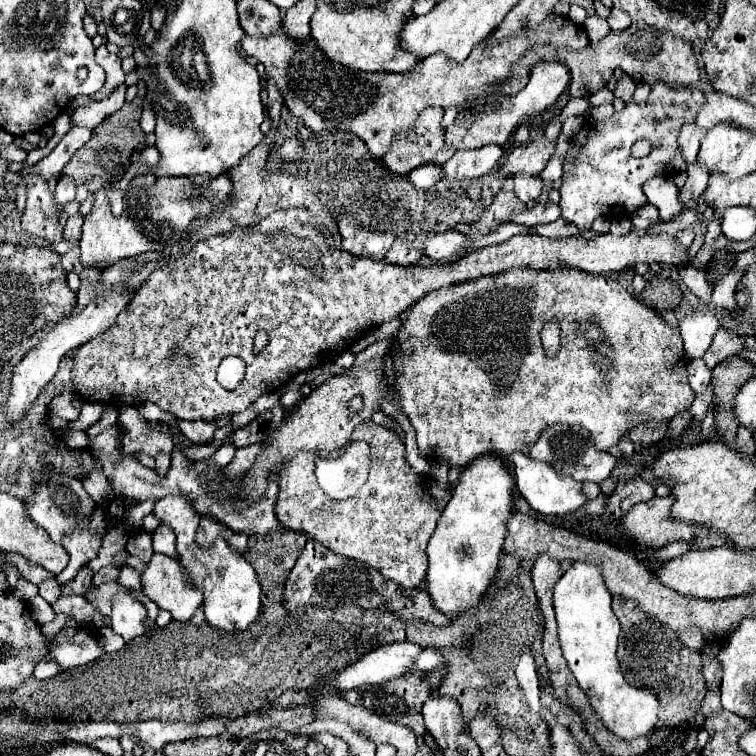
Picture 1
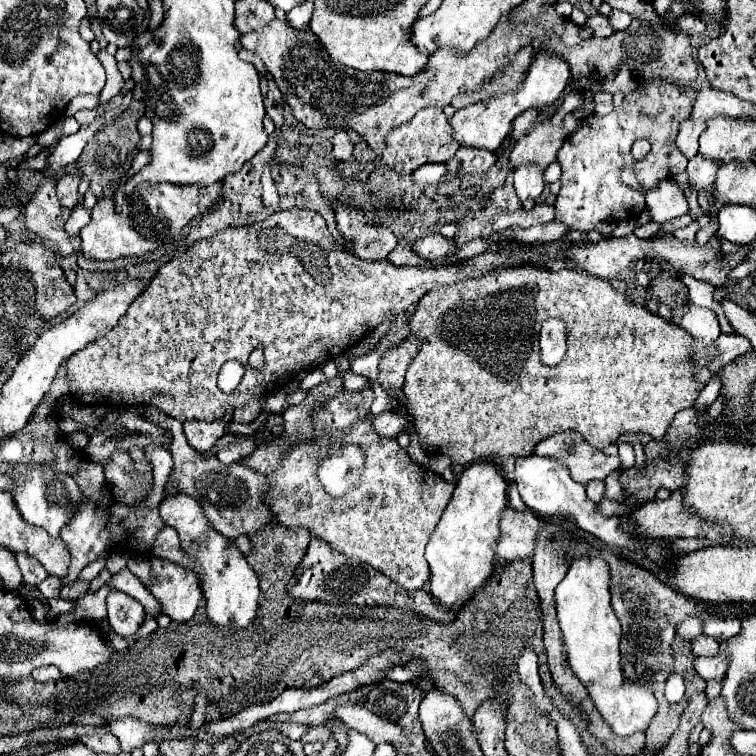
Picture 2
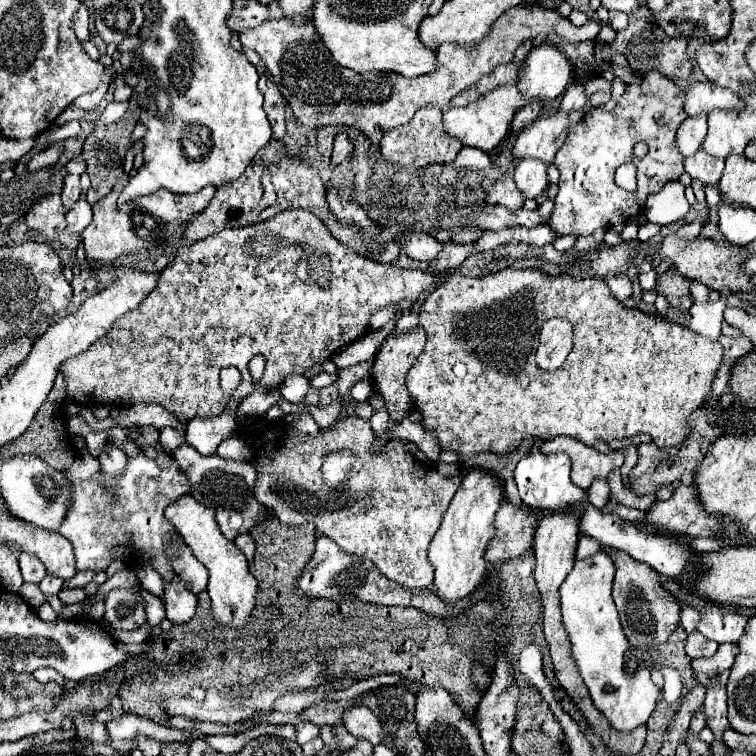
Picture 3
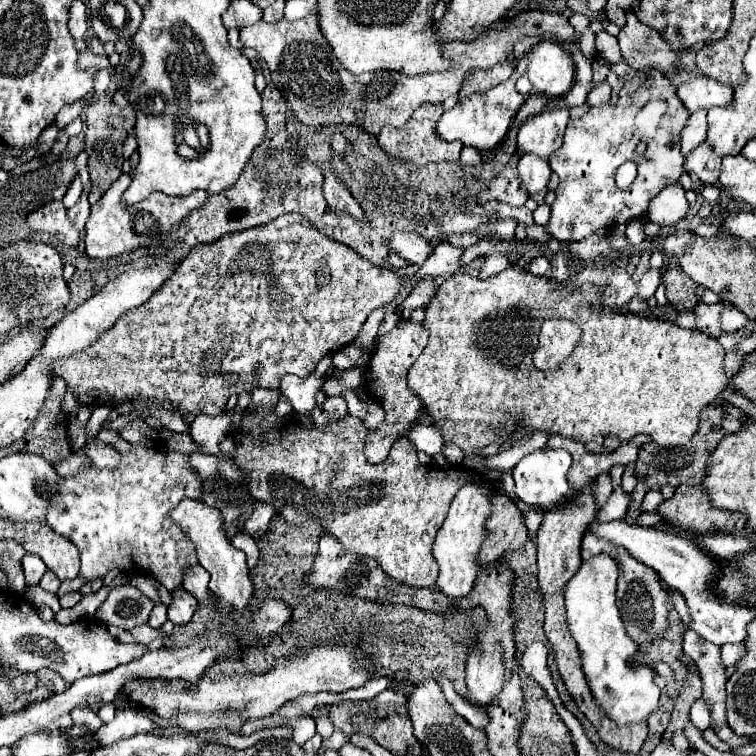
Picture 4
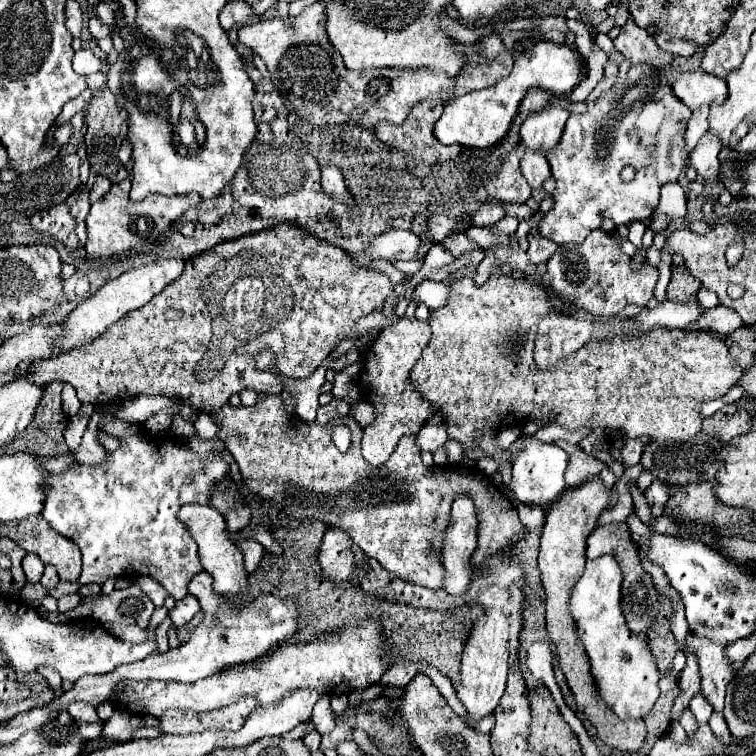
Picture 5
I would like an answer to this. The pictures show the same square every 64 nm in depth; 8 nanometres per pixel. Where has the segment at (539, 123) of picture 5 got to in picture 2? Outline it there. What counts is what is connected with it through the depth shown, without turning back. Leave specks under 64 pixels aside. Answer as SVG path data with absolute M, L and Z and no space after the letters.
M550 122L538 124L524 138L520 138L510 152L510 168L516 170L522 164L534 164L546 168L556 160L560 146L564 144L566 134L562 126L552 126Z

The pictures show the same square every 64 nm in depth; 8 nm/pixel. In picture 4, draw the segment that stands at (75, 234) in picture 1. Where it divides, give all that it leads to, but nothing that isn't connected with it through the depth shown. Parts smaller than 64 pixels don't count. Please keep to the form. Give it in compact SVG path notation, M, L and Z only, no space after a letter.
M80 196L80 200L68 210L68 218L78 230L84 230L88 216L90 216L90 202L86 196Z

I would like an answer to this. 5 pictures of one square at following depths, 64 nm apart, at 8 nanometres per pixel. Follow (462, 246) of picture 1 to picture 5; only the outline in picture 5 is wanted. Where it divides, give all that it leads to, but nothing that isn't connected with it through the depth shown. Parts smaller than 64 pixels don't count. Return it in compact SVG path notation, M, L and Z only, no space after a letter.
M390 230L376 236L368 246L368 260L416 260L422 240L410 230Z

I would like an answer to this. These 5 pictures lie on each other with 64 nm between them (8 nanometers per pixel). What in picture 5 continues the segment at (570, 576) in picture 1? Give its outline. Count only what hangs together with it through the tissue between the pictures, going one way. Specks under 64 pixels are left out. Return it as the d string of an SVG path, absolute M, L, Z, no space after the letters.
M602 556L586 562L584 574L572 586L570 592L570 614L578 638L588 654L588 664L592 678L596 682L600 698L606 706L622 720L644 718L658 700L658 668L656 660L648 650L646 636L632 634L626 626L624 614L620 610L620 586L622 572L614 556Z

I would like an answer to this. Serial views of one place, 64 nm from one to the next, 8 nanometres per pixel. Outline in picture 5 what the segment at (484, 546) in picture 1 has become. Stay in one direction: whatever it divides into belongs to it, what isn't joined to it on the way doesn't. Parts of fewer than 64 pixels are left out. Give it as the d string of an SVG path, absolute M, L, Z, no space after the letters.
M460 494L454 500L454 504L452 504L450 526L444 532L444 540L442 540L442 548L440 548L442 564L444 564L444 570L446 570L446 574L444 574L444 590L448 594L460 596L460 594L464 594L468 590L470 576L472 576L470 556L476 550L476 546L478 546L476 530L478 530L478 510L476 510L476 504L474 504L474 500L468 494Z

